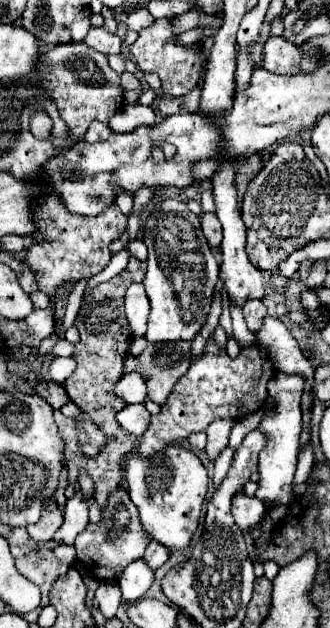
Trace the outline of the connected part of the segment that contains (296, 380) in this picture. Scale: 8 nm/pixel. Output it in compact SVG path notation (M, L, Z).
M276 371L276 377L272 381L272 387L268 387L268 397L272 399L274 407L266 409L266 415L260 421L260 433L266 437L266 447L260 451L260 463L258 463L258 491L256 497L260 501L268 501L272 505L288 505L292 501L292 477L296 471L296 455L300 447L300 433L302 433L302 409L300 409L300 397L304 387L304 375L294 373L286 375Z

